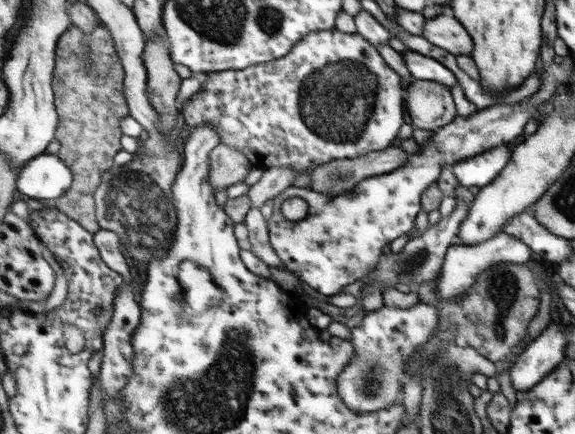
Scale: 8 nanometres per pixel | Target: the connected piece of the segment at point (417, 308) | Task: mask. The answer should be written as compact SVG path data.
M421 302L409 308L383 306L364 313L359 324L350 329L355 356L337 376L341 401L357 414L369 414L395 405L397 397L403 394L401 379L407 374L407 363L435 334L437 323L439 308Z

